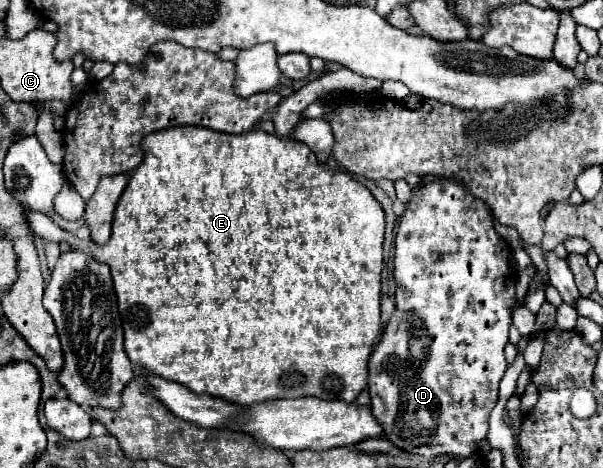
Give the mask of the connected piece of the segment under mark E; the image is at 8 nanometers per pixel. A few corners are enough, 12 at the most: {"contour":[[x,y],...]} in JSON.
{"contour":[[141,140],[94,250],[125,352],[353,402],[385,214],[303,142]]}

